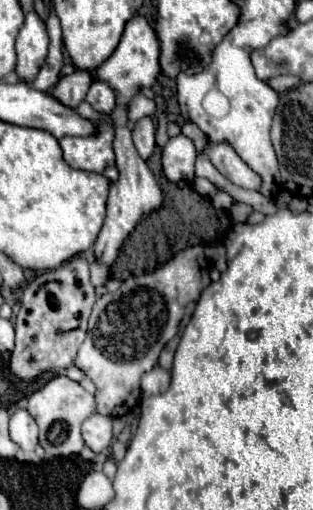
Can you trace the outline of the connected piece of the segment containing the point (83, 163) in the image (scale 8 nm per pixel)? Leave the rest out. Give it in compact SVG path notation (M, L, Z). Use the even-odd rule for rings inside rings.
M95 121L97 133L89 137L63 137L59 139L63 159L67 165L73 169L83 169L83 171L95 171L103 173L107 165L115 163L113 155L113 125L105 121Z

